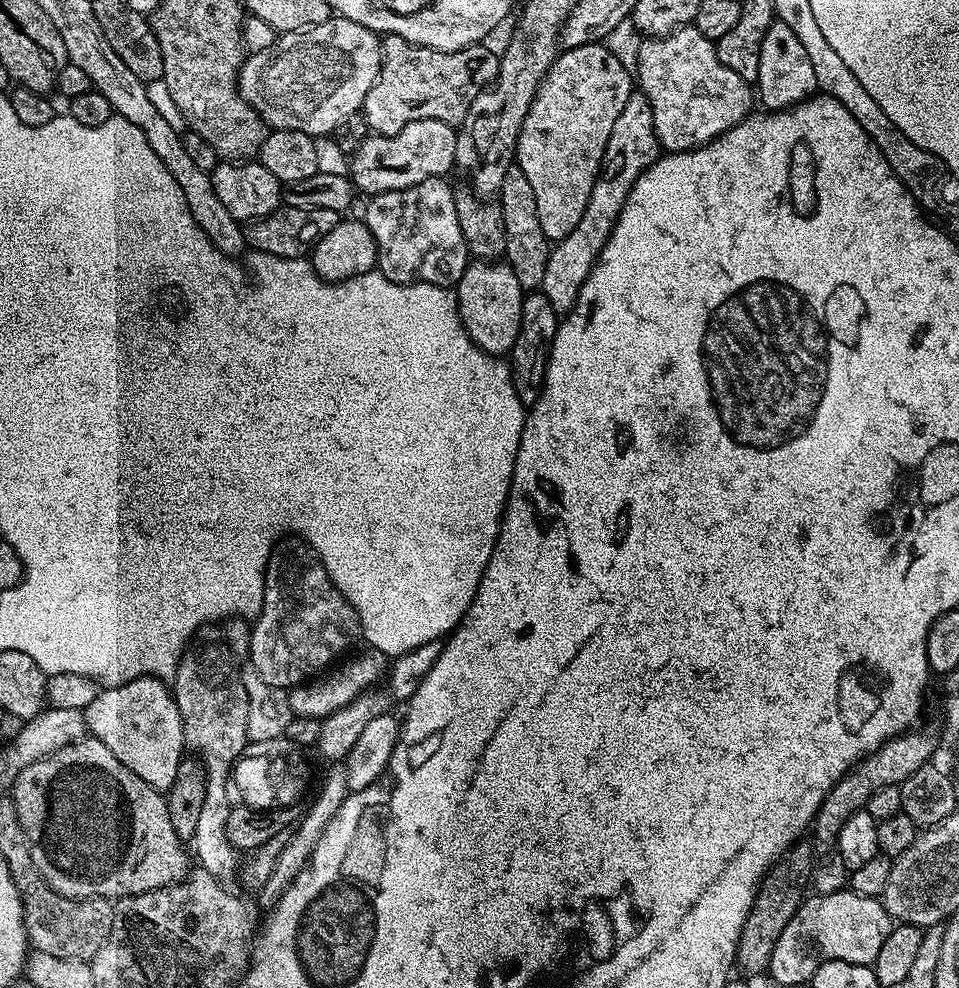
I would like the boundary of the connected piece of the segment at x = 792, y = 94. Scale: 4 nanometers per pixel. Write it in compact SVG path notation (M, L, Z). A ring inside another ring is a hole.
M779 18L772 21L766 38L762 40L762 50L758 54L758 78L754 81L758 100L768 110L783 110L793 108L818 92L814 65L810 62L810 54L806 54L806 46L798 42L798 34L786 26Z

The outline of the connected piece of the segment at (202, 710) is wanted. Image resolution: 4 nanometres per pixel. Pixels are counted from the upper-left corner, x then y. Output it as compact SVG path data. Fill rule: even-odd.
M229 618L204 625L197 630L194 642L189 643L181 654L175 677L170 684L176 705L182 714L184 743L193 753L198 754L198 759L206 770L206 798L202 801L202 814L198 814L198 827L194 829L190 841L190 852L199 867L205 868L217 878L225 878L235 870L238 856L238 849L230 842L230 838L226 838L226 818L230 807L227 800L227 778L249 744L246 734L246 690L240 681L240 670L248 655L249 635L250 624L244 618Z

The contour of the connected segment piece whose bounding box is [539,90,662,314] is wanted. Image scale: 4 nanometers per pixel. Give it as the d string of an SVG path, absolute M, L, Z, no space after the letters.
M633 90L630 98L626 98L626 106L622 106L622 114L618 114L614 122L614 130L610 130L610 142L606 142L600 173L594 182L594 190L590 190L586 211L578 226L574 226L566 238L551 245L539 291L544 293L557 314L566 314L574 306L578 290L582 290L582 282L586 282L602 246L606 246L634 182L638 182L640 175L661 155L658 134L654 130L654 110L650 110L650 102L644 92Z

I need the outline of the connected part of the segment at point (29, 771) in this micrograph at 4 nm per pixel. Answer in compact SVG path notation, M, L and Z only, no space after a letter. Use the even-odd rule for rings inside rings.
M85 738L50 754L50 758L42 758L38 762L30 762L17 774L12 783L10 799L14 802L14 810L18 810L18 822L24 831L24 837L30 850L30 858L34 862L36 872L59 896L68 896L71 900L86 900L89 898L119 898L121 896L137 896L143 892L153 892L166 888L169 884L179 884L190 871L190 852L185 841L178 838L174 830L174 822L170 822L170 810L165 793L161 789L150 786L130 770L130 766L122 766L118 758L102 742L95 738Z

